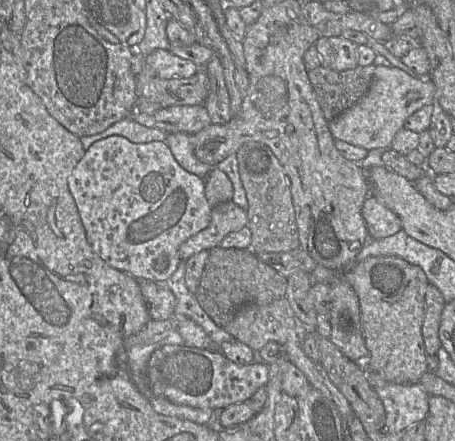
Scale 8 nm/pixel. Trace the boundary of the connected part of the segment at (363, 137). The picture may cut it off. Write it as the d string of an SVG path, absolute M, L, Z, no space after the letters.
M376 66L367 93L352 107L328 122L328 128L334 139L368 151L390 149L395 134L404 128L407 118L423 106L434 103L435 94L436 87L429 78L413 77L395 67Z

